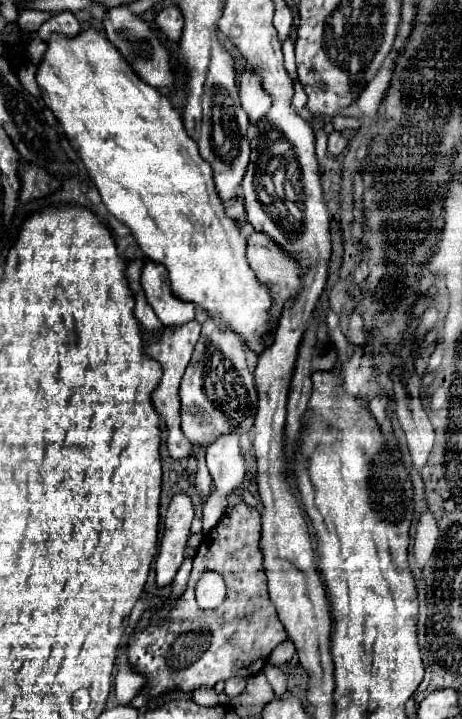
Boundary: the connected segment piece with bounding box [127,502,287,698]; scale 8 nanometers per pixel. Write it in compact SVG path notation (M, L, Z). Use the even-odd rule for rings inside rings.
M243 502L235 504L233 508L229 508L229 510L225 512L225 516L219 520L219 526L215 526L215 528L207 534L207 542L201 542L201 546L197 548L195 568L191 570L191 578L189 578L189 586L187 586L187 590L185 590L185 594L177 600L177 604L175 604L173 608L161 608L161 614L165 616L165 622L155 622L149 632L145 632L141 626L135 628L135 632L133 632L131 640L129 640L129 646L127 646L127 658L129 658L131 666L133 666L135 670L139 670L139 672L147 678L147 684L145 684L145 688L141 690L143 696L153 696L153 698L155 698L155 696L161 696L161 694L165 694L165 692L169 692L169 690L175 690L175 688L187 688L187 692L193 692L193 690L199 688L199 686L215 686L219 680L229 680L229 678L233 678L233 676L243 676L243 678L255 676L255 674L261 672L263 666L267 664L269 654L271 654L281 642L287 640L287 632L285 632L283 624L279 622L277 610L275 610L275 606L271 604L269 594L267 594L267 576L265 576L265 572L263 572L263 562L261 562L261 552L257 550L257 542L259 542L259 514L257 514L257 508L247 506L247 504L243 504ZM207 570L219 572L219 574L225 578L225 584L227 584L227 598L225 598L225 602L223 602L219 608L213 608L213 610L201 610L201 608L197 606L197 602L195 602L195 582L197 582L199 576L201 576L203 572L207 572Z

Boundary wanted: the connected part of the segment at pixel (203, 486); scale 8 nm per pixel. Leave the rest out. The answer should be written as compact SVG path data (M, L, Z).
M205 446L197 452L197 474L195 474L195 488L199 496L209 496L211 492L211 476L205 466Z

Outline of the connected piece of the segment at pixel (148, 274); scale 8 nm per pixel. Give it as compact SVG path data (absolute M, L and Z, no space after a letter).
M147 262L141 274L141 286L147 296L147 302L155 310L157 318L165 326L177 326L191 322L195 318L195 306L189 302L181 302L171 294L169 288L169 272L163 264Z

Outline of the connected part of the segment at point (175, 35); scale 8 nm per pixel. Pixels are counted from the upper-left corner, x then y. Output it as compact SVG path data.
M171 4L171 6L165 6L157 18L155 18L157 26L161 28L161 32L171 40L171 42L177 42L181 38L181 32L183 32L183 14L181 10Z

